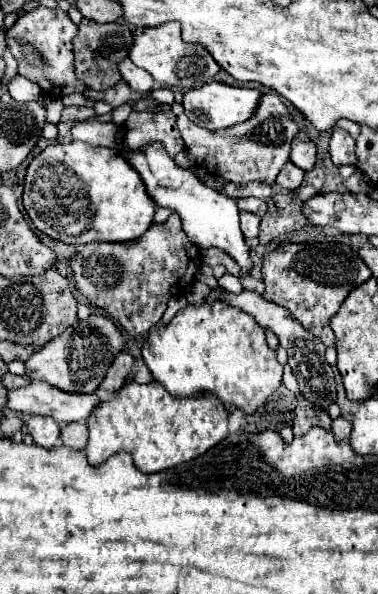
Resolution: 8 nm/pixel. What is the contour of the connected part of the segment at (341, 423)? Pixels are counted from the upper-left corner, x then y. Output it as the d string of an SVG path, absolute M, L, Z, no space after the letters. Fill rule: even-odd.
M336 417L334 423L332 423L332 431L338 439L348 439L350 437L350 429L352 429L352 423L344 417Z

